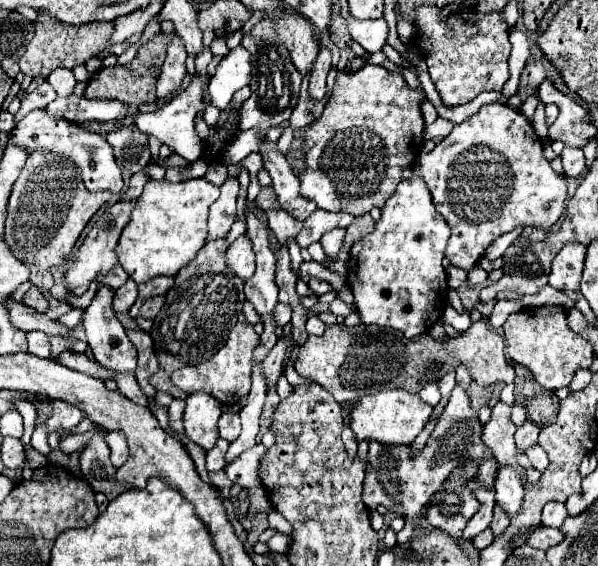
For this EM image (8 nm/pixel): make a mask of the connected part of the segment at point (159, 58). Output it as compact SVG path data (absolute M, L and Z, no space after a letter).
M157 33L151 41L147 41L137 57L127 63L127 65L115 65L115 67L103 67L99 69L87 83L87 89L85 89L85 97L87 99L111 99L111 101L121 101L129 107L129 115L119 119L119 121L85 121L83 127L89 129L89 131L95 131L99 135L107 135L109 131L113 131L117 125L131 125L133 123L133 115L139 113L139 107L143 103L155 103L157 97L155 97L155 81L157 81L157 71L161 69L161 63L165 61L167 57L167 45L169 41L173 41L177 33Z

